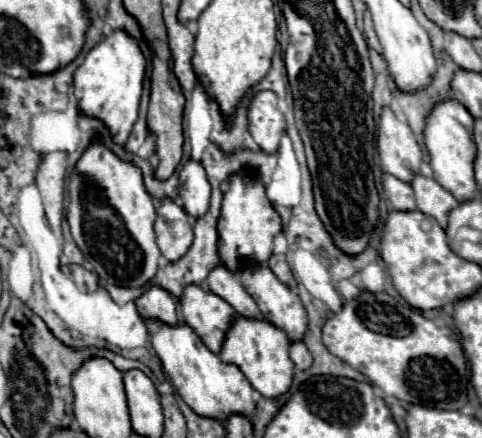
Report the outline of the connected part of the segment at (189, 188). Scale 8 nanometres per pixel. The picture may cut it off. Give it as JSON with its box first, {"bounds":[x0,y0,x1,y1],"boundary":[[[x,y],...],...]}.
{"bounds":[179,160,211,218],"boundary":[[[189,160],[179,172],[179,202],[183,210],[193,218],[201,218],[209,210],[209,196],[211,186],[203,166]]]}

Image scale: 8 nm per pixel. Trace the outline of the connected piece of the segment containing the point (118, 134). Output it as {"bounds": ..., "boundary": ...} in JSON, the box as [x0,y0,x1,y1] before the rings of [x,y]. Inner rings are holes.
{"bounds":[73,30,145,146],"boundary":[[[123,30],[103,36],[101,42],[85,56],[85,62],[73,74],[73,96],[81,114],[105,124],[115,144],[123,146],[137,120],[139,98],[143,90],[145,58],[139,44]]]}

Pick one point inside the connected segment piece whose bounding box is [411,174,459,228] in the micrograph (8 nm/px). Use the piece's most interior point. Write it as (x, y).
(433, 199)

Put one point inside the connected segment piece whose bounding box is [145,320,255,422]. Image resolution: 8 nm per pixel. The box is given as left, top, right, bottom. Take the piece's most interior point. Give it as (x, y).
(210, 388)

